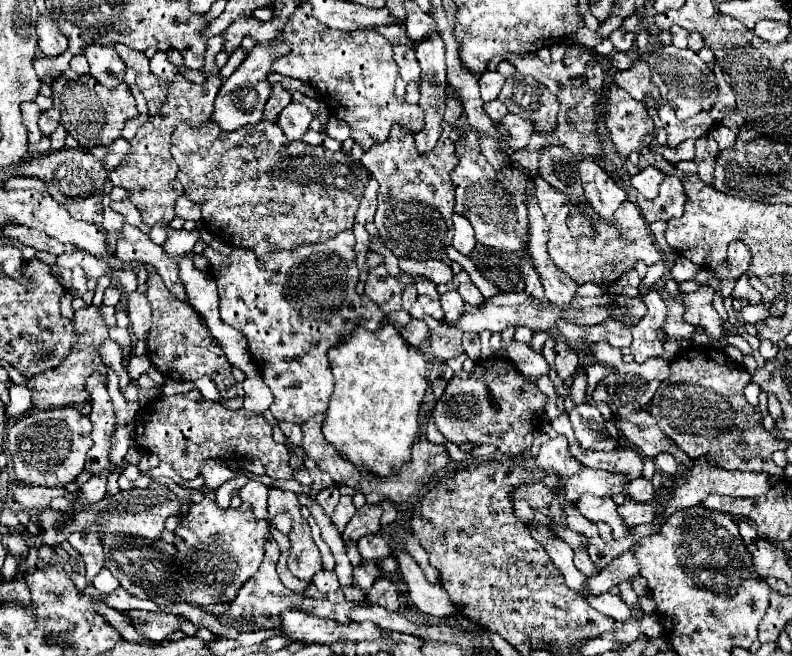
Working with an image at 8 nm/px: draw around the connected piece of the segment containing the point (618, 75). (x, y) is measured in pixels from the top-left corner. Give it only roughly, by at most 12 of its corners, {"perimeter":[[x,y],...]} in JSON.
{"perimeter":[[639,59],[628,70],[615,70],[613,82],[642,101],[655,92],[651,72]]}

